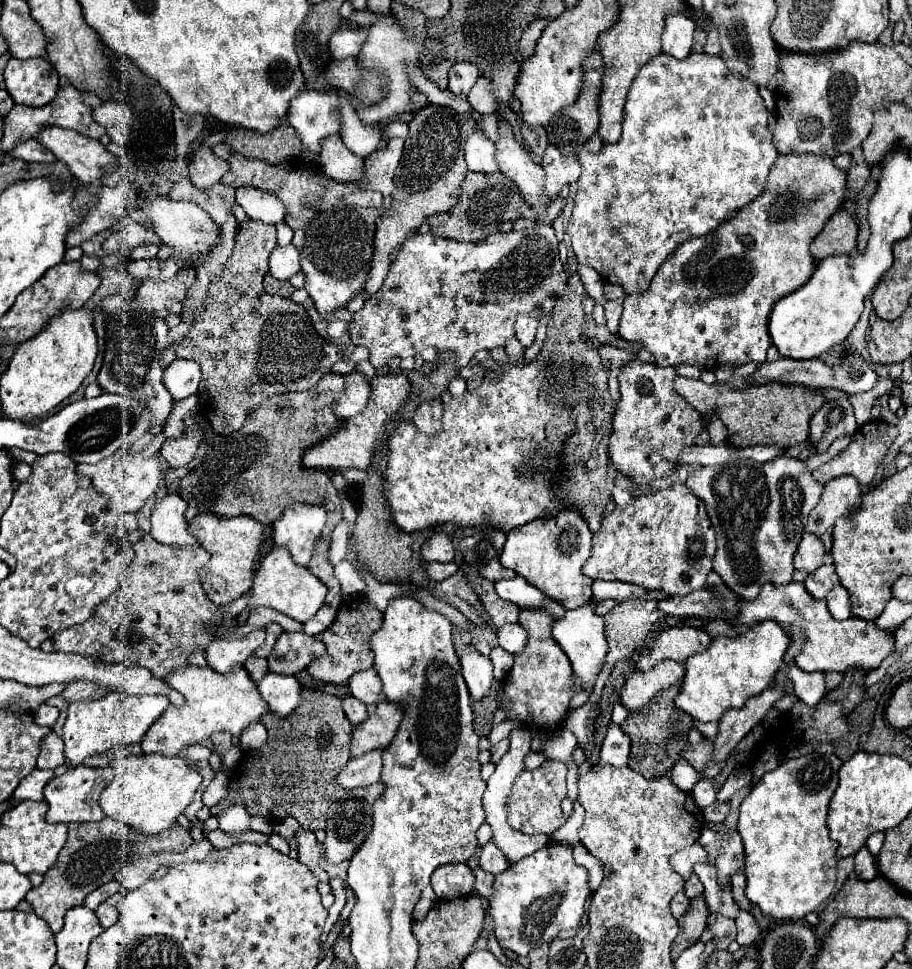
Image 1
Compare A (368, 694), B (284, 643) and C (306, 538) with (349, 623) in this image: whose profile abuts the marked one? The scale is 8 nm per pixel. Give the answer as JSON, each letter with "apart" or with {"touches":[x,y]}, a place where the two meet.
{"A":{"touches":[357,672]},"B":{"touches":[321,654]},"C":"apart"}

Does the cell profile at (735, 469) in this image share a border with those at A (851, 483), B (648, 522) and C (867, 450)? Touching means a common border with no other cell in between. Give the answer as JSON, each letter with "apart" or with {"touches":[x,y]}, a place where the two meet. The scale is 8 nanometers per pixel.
{"A":{"touches":[813,508]},"B":{"touches":[708,520]},"C":{"touches":[816,479]}}

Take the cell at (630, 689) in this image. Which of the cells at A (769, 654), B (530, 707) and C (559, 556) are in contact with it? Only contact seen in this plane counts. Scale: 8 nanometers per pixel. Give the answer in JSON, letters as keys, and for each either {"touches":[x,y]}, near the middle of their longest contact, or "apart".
{"A":{"touches":[683,676]},"B":"apart","C":"apart"}

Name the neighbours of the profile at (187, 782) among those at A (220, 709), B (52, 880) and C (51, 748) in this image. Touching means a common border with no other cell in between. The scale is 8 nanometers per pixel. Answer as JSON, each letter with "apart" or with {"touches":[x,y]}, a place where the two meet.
{"A":{"touches":[164,755]},"B":{"touches":[138,830]},"C":"apart"}

